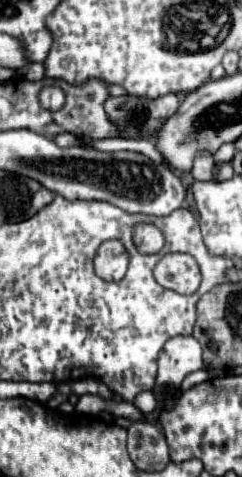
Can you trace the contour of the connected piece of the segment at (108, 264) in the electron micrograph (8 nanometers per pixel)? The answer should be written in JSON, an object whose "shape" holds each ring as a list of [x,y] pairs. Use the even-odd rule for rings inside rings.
{"shape":[[[103,242],[93,260],[95,273],[103,280],[119,280],[127,272],[129,254],[121,242]]]}

